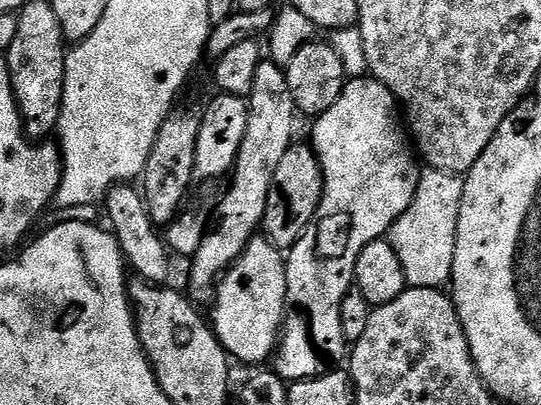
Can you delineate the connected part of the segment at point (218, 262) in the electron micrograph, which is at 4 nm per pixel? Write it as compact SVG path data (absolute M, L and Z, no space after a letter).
M272 60L261 61L247 101L247 132L243 132L243 144L239 144L239 156L228 179L229 187L218 200L213 215L208 215L205 235L191 256L190 262L193 263L189 266L187 294L197 304L212 303L217 293L217 284L225 271L262 229L267 212L267 196L271 192L271 180L275 180L275 172L287 153L287 148L295 145L293 129L297 126L299 111L291 96L291 88L287 88L287 76L280 65Z

